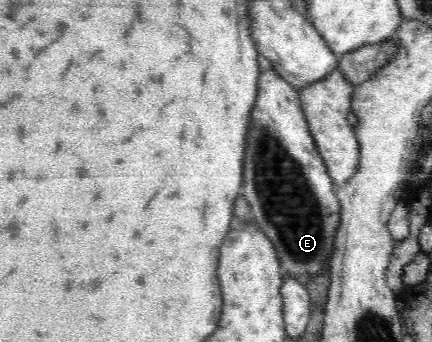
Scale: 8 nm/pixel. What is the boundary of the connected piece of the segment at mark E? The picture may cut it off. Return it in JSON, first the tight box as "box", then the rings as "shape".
{"box":[240,68,340,283],"shape":[[[273,68],[258,75],[256,103],[252,107],[248,125],[250,129],[246,139],[248,145],[240,193],[248,200],[257,227],[267,235],[275,247],[275,254],[284,276],[291,275],[304,283],[304,277],[318,277],[324,271],[324,267],[331,262],[335,247],[334,239],[340,225],[340,200],[336,197],[336,187],[308,129],[299,91],[284,81]]]}

